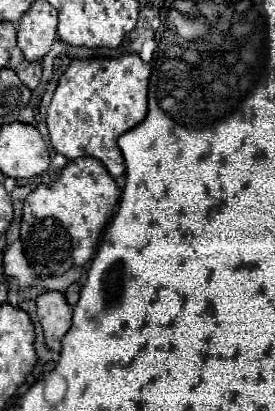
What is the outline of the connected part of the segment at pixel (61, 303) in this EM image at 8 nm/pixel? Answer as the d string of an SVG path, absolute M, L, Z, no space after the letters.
M46 291L38 295L36 305L46 345L52 351L60 351L60 339L70 329L70 319L72 319L72 309L66 297L60 291Z

